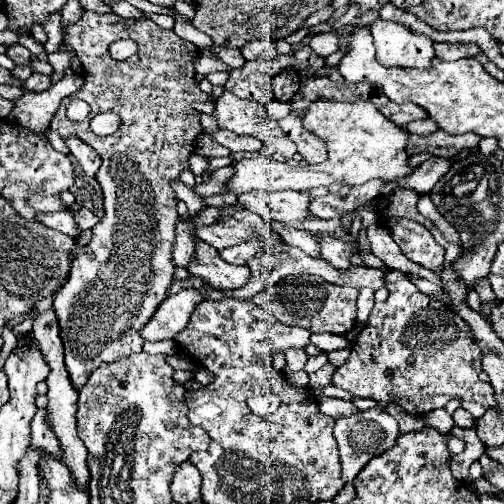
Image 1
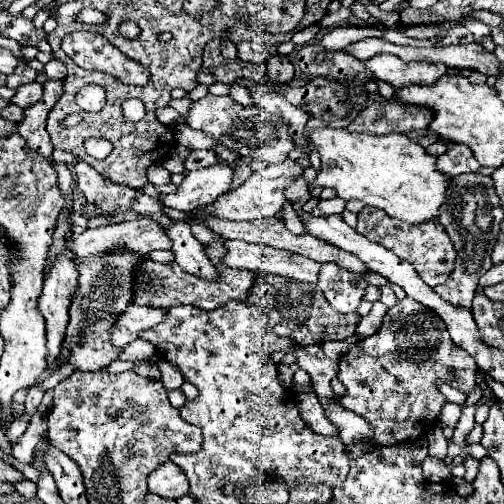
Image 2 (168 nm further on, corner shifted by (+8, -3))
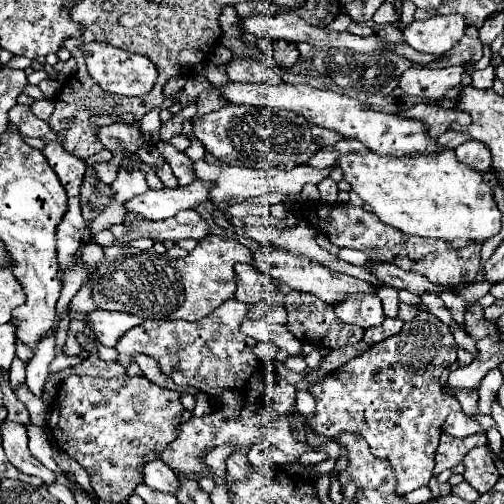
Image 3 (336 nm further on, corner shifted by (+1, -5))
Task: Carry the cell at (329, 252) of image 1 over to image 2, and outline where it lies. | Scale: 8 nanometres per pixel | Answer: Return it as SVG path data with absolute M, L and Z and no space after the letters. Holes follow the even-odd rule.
M324 263L320 269L318 287L338 313L354 313L366 285L368 283L360 275L352 275L352 271L336 267L336 263Z

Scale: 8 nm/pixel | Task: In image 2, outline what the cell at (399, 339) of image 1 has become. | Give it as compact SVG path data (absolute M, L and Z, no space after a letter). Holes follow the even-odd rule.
M408 297L386 311L374 335L360 339L342 355L338 369L338 379L346 387L340 405L362 415L376 427L374 441L378 445L402 443L402 439L410 441L428 433L446 403L436 381L442 379L454 389L468 393L476 387L478 371L476 361L450 341L444 321L434 311L428 311L428 307Z

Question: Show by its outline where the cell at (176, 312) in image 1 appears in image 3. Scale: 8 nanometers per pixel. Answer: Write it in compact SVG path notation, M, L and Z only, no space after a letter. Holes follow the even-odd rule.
M99 309L87 313L85 321L91 327L91 331L97 335L97 339L107 347L113 347L127 329L143 323L141 317L135 317L129 313L111 313L111 311L99 311Z

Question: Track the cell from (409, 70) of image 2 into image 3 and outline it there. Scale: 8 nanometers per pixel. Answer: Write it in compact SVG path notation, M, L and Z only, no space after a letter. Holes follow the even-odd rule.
M441 67L441 69L407 69L401 75L399 87L407 95L427 97L427 99L441 99L449 89L461 83L461 75L465 73L463 67Z

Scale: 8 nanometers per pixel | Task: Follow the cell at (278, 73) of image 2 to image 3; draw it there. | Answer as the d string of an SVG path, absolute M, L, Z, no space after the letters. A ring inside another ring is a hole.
M275 41L273 49L275 49L275 61L283 67L291 67L299 57L297 45L289 43L289 41Z

